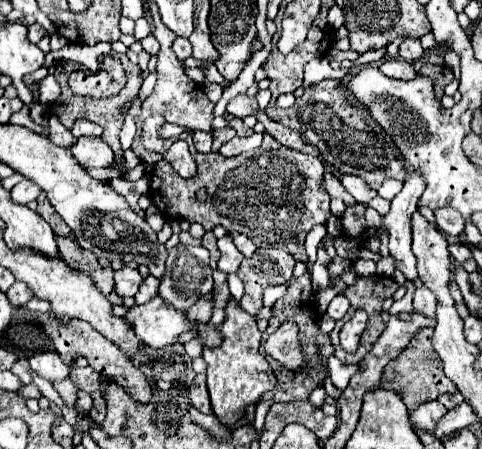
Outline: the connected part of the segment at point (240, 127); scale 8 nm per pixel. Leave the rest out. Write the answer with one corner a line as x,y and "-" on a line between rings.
228,112
224,114
224,118
226,118
228,126
232,126
240,138
246,138
246,136
250,136
250,128
248,128
248,126
246,126
246,124
244,124
240,118
234,118
234,116
230,116

